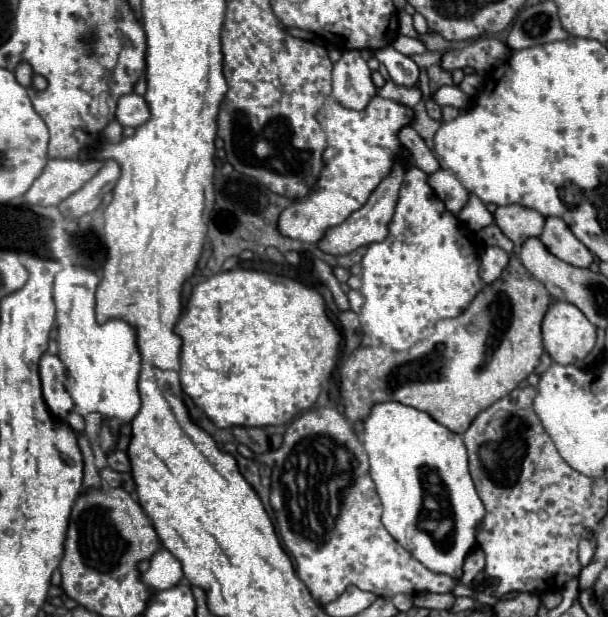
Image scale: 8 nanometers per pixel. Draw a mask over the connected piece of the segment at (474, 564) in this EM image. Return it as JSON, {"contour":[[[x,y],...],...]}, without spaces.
{"contour":[[[480,548],[473,550],[467,557],[467,562],[465,562],[465,572],[463,572],[461,582],[463,582],[463,584],[471,584],[471,580],[484,570],[485,562],[486,556],[483,550]]]}

